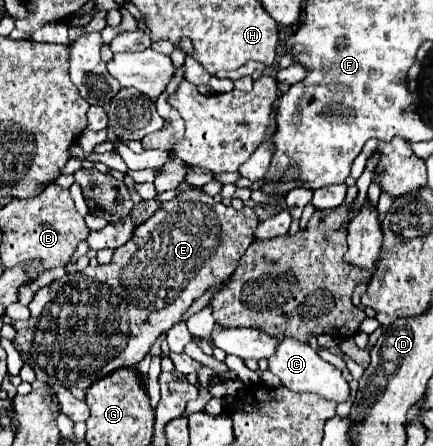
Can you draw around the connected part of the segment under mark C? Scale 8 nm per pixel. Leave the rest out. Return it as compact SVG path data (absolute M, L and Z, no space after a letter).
M284 337L280 339L280 345L278 345L278 351L268 359L268 369L282 381L284 387L288 387L290 391L306 391L306 393L318 393L326 399L332 399L336 403L342 403L350 397L350 387L348 383L344 381L342 373L326 363L324 359L320 359L320 355L308 345L308 343L302 343L294 337Z

